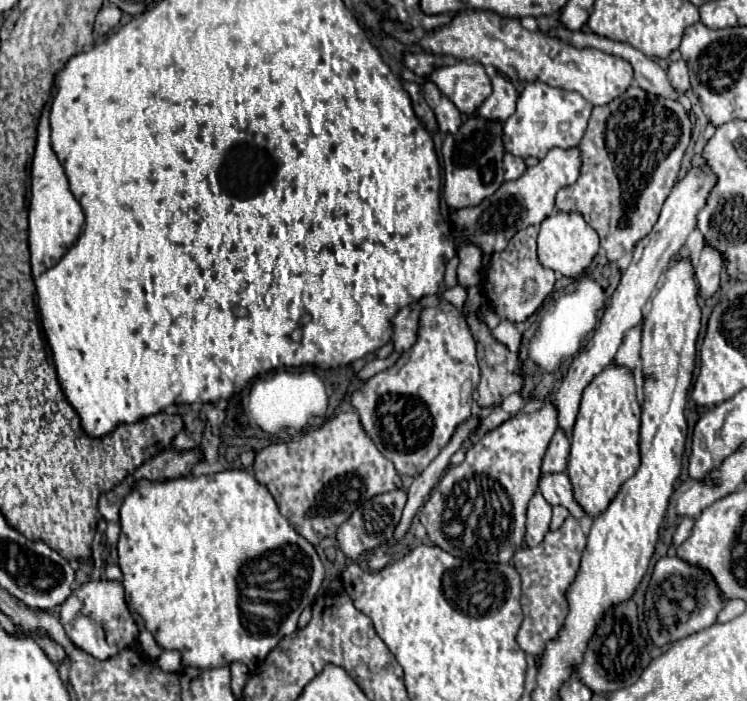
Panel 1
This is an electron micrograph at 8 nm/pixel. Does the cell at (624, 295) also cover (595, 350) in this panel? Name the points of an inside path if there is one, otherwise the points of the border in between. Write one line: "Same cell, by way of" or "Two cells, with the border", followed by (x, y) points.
Same cell, by way of (614, 329)

